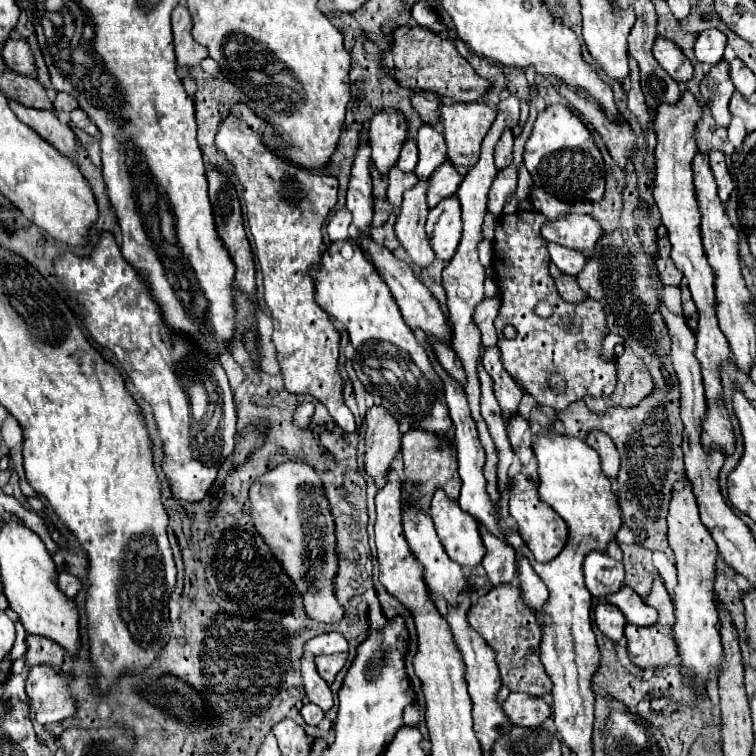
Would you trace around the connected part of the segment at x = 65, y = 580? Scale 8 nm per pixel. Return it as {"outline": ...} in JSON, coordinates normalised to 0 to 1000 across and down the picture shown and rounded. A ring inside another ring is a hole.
{"outline":[[[82,757],[82,759],[79,759],[79,767],[77,767],[77,778],[79,778],[90,791],[98,791],[98,788],[106,783],[108,770],[106,770],[106,765],[101,765],[101,762],[90,759],[90,757]]]}

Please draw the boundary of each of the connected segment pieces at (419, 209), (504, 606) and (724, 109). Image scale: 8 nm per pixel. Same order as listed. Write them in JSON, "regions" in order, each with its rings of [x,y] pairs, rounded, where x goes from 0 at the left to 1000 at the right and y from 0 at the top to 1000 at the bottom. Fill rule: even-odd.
{"regions":[[[[553,238],[540,254],[534,254],[529,283],[524,291],[524,312],[529,317],[529,325],[534,325],[542,336],[550,357],[563,354],[577,341],[561,304],[561,291],[569,278],[563,265],[566,243],[566,238]]],[[[661,772],[661,778],[651,778],[646,786],[635,788],[619,810],[619,823],[656,862],[667,907],[677,913],[680,902],[680,915],[693,915],[701,921],[728,918],[730,902],[714,878],[717,831],[714,825],[709,828],[709,815],[704,815],[704,810],[688,799],[688,778],[683,772]]],[[[955,79],[952,85],[944,85],[939,90],[939,95],[926,108],[929,130],[937,135],[944,159],[958,169],[966,164],[963,135],[966,135],[966,127],[971,122],[971,111],[966,106],[963,90],[966,90],[966,85],[960,79]]]]}

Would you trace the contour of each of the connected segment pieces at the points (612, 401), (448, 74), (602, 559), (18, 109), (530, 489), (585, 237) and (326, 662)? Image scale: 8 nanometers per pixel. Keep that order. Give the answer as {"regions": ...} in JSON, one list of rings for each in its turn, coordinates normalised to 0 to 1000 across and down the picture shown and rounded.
{"regions":[[[[828,458],[828,466],[815,474],[815,481],[823,481],[823,479],[825,479],[825,508],[817,508],[823,513],[815,513],[812,521],[804,524],[804,526],[772,524],[772,532],[783,545],[799,548],[804,540],[812,540],[812,537],[836,540],[852,524],[865,519],[865,503],[862,503],[860,492],[857,492],[854,481],[849,479],[849,474],[844,474],[836,466],[836,460]]],[[[529,34],[521,42],[521,103],[529,114],[542,119],[569,119],[585,127],[587,138],[598,135],[630,135],[651,111],[630,98],[630,93],[614,79],[595,50],[585,50],[561,34]]],[[[780,730],[772,741],[775,775],[786,791],[802,791],[823,778],[825,751],[802,730]]],[[[11,132],[13,146],[32,161],[37,164],[42,172],[48,172],[58,185],[63,185],[71,196],[77,196],[85,206],[95,209],[101,214],[101,180],[93,172],[93,167],[82,164],[71,148],[66,146],[48,146],[48,143],[37,143],[29,140],[26,135]]],[[[683,624],[677,630],[677,651],[672,651],[672,653],[675,653],[675,664],[672,664],[675,680],[683,688],[685,704],[693,712],[701,730],[706,733],[706,738],[712,743],[728,743],[730,738],[735,738],[741,733],[741,728],[746,725],[746,720],[749,720],[751,698],[749,698],[749,690],[725,667],[720,667],[714,661],[712,640],[704,632],[693,630],[690,624]]],[[[749,283],[717,299],[720,317],[767,331],[772,339],[783,339],[796,310],[799,307],[794,296],[783,286],[765,286],[765,283]]],[[[439,865],[439,868],[418,868],[418,884],[421,884],[421,892],[434,902],[439,905],[444,892],[452,886],[455,876],[458,876],[458,868],[460,865]]]]}

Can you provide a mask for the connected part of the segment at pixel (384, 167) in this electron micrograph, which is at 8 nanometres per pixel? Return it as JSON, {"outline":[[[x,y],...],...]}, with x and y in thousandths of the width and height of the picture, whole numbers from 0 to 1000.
{"outline":[[[500,148],[489,159],[487,180],[492,196],[492,217],[503,230],[511,230],[524,217],[537,177],[540,159],[534,159],[532,148]]]}

